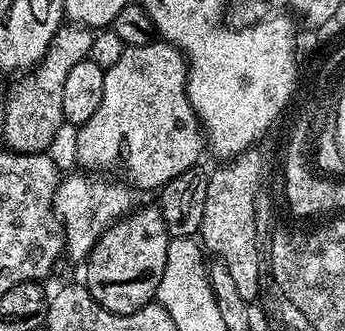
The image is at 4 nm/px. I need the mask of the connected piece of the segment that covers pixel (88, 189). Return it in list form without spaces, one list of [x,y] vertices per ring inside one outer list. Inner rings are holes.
[[[91,172],[79,173],[83,174],[71,174],[68,178],[66,175],[60,181],[59,191],[55,194],[55,213],[59,215],[59,220],[65,227],[66,249],[73,257],[83,260],[90,255],[91,247],[107,231],[108,226],[113,222],[119,221],[123,215],[131,213],[136,202],[134,196],[131,195],[133,193],[132,187],[126,181],[123,181],[124,183],[110,182],[109,179],[99,178],[103,176],[96,176]]]

